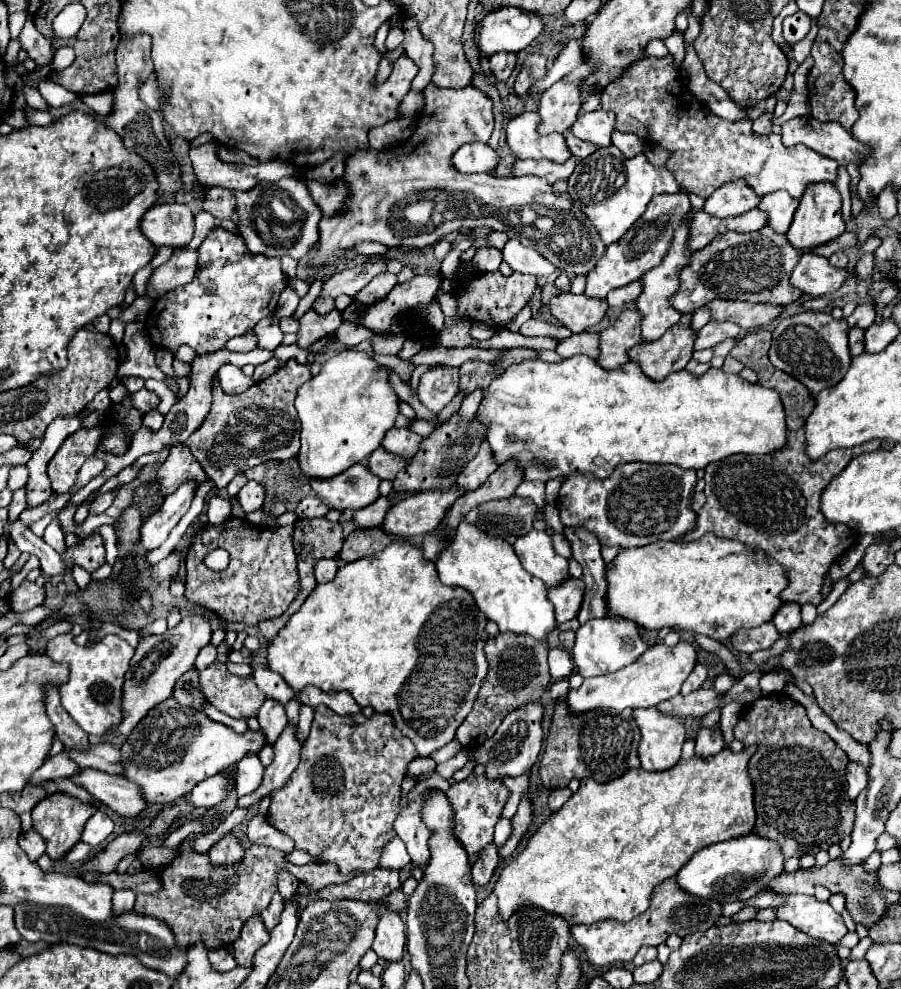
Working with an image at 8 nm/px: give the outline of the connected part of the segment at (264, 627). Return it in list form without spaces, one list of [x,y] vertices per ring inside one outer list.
[[[318,517],[318,519],[298,519],[294,523],[294,551],[296,551],[296,559],[298,559],[298,571],[300,571],[300,593],[296,595],[296,599],[290,603],[290,607],[280,615],[280,617],[274,617],[274,619],[268,619],[268,621],[260,621],[258,627],[260,627],[260,633],[270,641],[278,629],[284,627],[284,623],[288,621],[288,617],[292,617],[292,613],[296,609],[300,609],[300,605],[304,603],[304,599],[312,593],[312,589],[316,587],[316,579],[314,579],[314,563],[318,559],[334,559],[340,549],[342,549],[342,543],[344,543],[344,537],[342,537],[342,527],[340,523],[330,523],[328,519],[324,517]]]

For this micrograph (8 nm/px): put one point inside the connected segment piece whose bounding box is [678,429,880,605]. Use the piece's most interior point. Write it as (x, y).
(770, 502)

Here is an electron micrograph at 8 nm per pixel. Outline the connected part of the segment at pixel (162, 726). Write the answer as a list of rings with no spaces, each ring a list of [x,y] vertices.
[[[166,699],[158,703],[148,715],[136,725],[122,745],[124,777],[140,787],[140,793],[150,805],[168,805],[182,793],[188,793],[196,783],[204,781],[240,761],[244,753],[258,753],[264,745],[264,733],[250,731],[240,735],[234,729],[208,719],[204,713],[184,709],[176,701]]]

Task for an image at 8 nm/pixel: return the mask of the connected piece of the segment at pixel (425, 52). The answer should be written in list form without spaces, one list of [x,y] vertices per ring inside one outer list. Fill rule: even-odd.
[[[414,19],[404,21],[404,51],[406,51],[406,55],[410,55],[418,63],[422,63],[422,71],[418,71],[418,75],[412,81],[412,89],[422,91],[422,87],[426,83],[430,83],[430,77],[432,77],[432,71],[434,71],[434,63],[432,63],[434,45],[428,43],[422,37],[422,33],[418,31]]]

